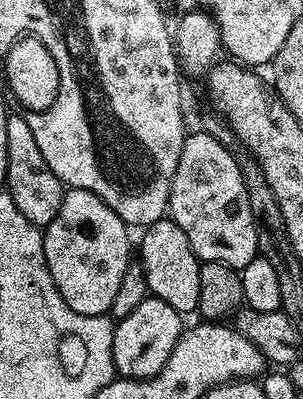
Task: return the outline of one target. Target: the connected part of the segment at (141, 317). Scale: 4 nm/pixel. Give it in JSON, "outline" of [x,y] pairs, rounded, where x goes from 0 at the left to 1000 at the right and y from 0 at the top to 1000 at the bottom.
{"outline":[[[488,739],[436,789],[399,797],[376,815],[370,890],[386,942],[432,955],[479,955],[508,945],[554,910],[581,860],[607,832],[604,787],[584,784],[541,749]]]}

